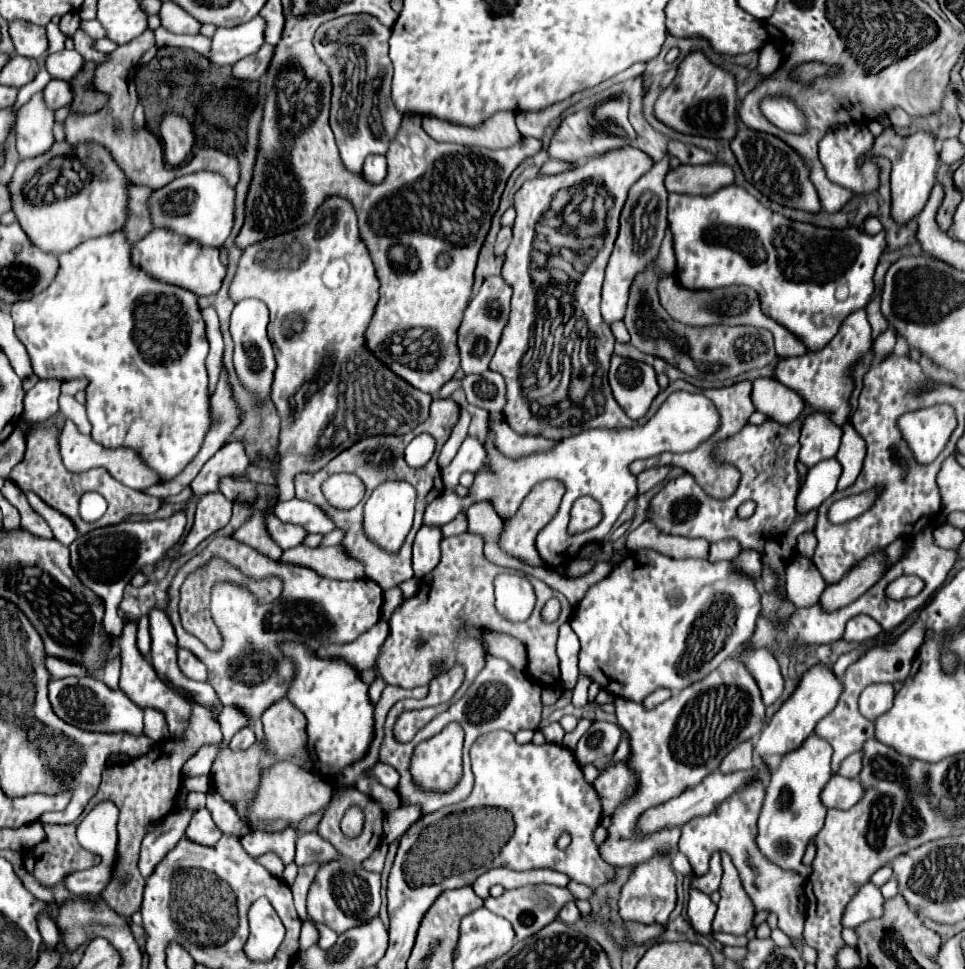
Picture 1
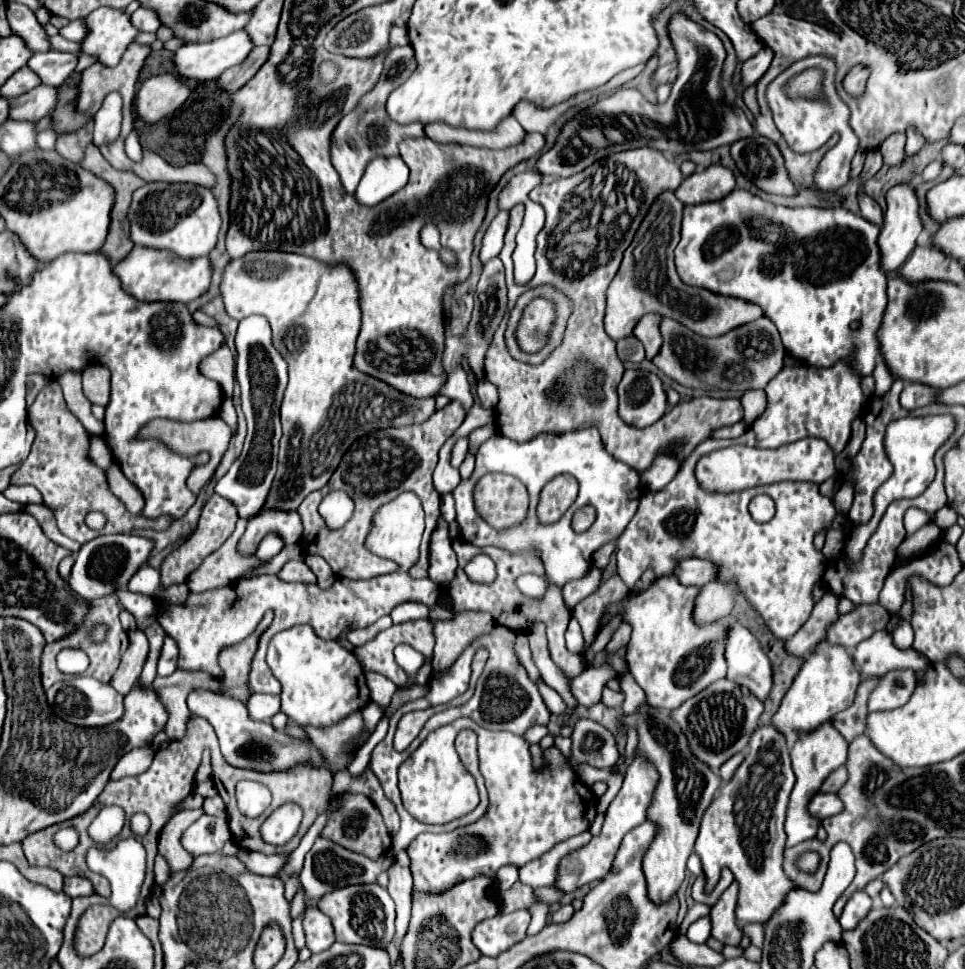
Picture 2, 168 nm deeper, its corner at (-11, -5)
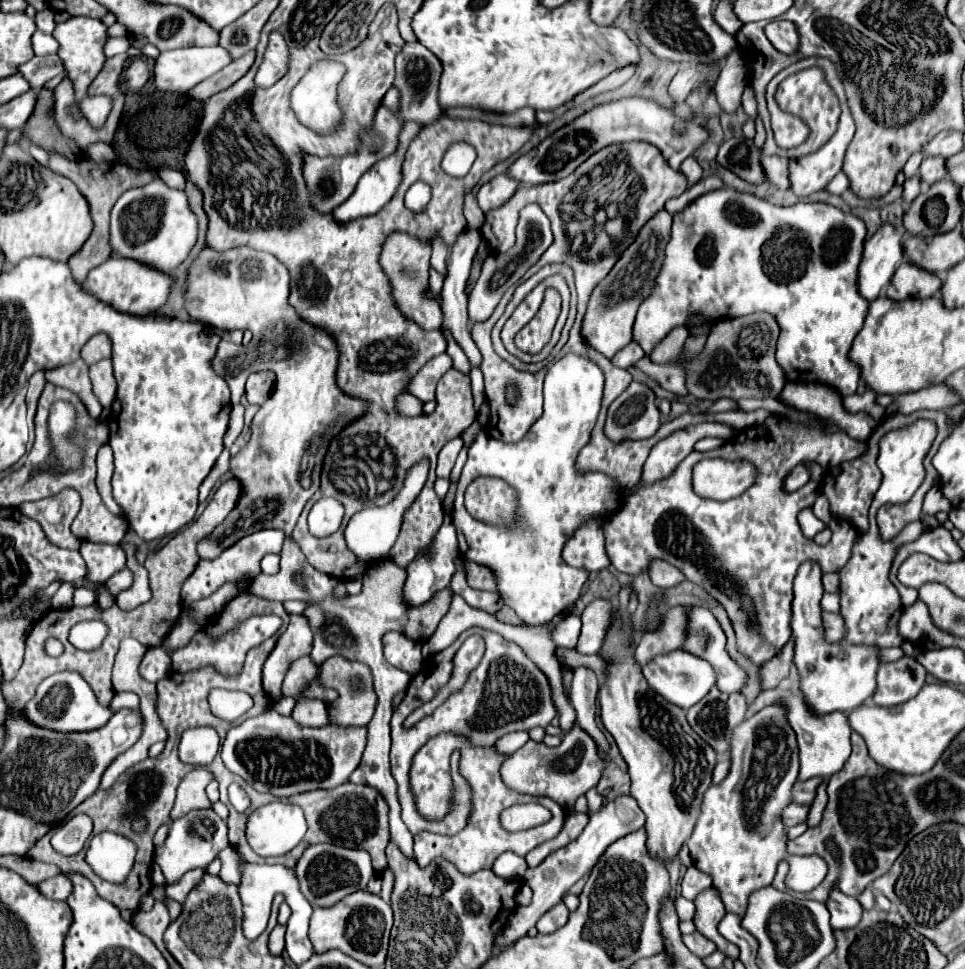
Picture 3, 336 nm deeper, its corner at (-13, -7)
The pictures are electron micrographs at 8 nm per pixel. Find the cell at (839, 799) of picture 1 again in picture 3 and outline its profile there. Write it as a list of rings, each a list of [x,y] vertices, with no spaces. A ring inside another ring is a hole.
[[[790,804],[784,812],[784,820],[786,820],[786,826],[796,826],[796,824],[802,824],[808,820],[808,812],[810,812],[810,806],[808,804]]]

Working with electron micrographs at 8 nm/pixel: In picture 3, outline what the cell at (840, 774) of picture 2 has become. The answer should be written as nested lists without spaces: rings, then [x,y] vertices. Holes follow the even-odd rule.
[[[822,778],[806,780],[806,782],[796,782],[794,786],[794,802],[796,804],[812,804],[816,796],[816,788],[822,784]]]

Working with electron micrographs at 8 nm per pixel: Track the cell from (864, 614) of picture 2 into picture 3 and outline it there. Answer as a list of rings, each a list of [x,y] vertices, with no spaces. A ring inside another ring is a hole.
[[[824,612],[824,628],[826,628],[826,640],[830,642],[838,642],[846,636],[846,626],[844,626],[844,620],[840,614],[830,614],[830,612]]]

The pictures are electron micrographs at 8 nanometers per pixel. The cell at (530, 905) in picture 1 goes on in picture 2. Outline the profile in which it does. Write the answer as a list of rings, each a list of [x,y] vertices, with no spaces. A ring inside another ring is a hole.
[[[518,880],[508,892],[502,894],[500,902],[502,902],[502,912],[516,912],[516,910],[528,910],[536,900],[534,900],[532,888],[524,886]]]

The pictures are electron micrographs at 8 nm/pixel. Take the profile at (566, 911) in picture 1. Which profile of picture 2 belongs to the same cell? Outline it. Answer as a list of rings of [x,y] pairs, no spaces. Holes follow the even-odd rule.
[[[564,904],[564,906],[560,906],[560,908],[552,914],[552,922],[554,922],[554,924],[568,922],[568,920],[572,918],[572,914],[574,914],[574,908],[572,908],[570,904]]]

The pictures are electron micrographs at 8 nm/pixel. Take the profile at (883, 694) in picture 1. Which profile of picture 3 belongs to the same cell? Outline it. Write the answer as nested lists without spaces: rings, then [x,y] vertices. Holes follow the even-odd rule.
[[[900,658],[878,668],[878,688],[872,696],[876,706],[898,706],[914,698],[926,682],[926,670],[916,660]]]

